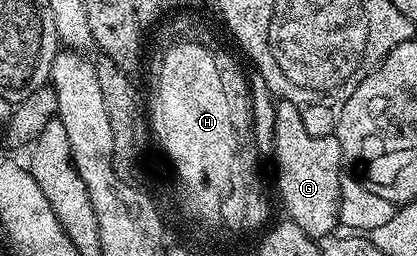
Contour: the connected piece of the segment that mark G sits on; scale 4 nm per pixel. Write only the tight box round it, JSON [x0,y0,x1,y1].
[271,100,342,238]

